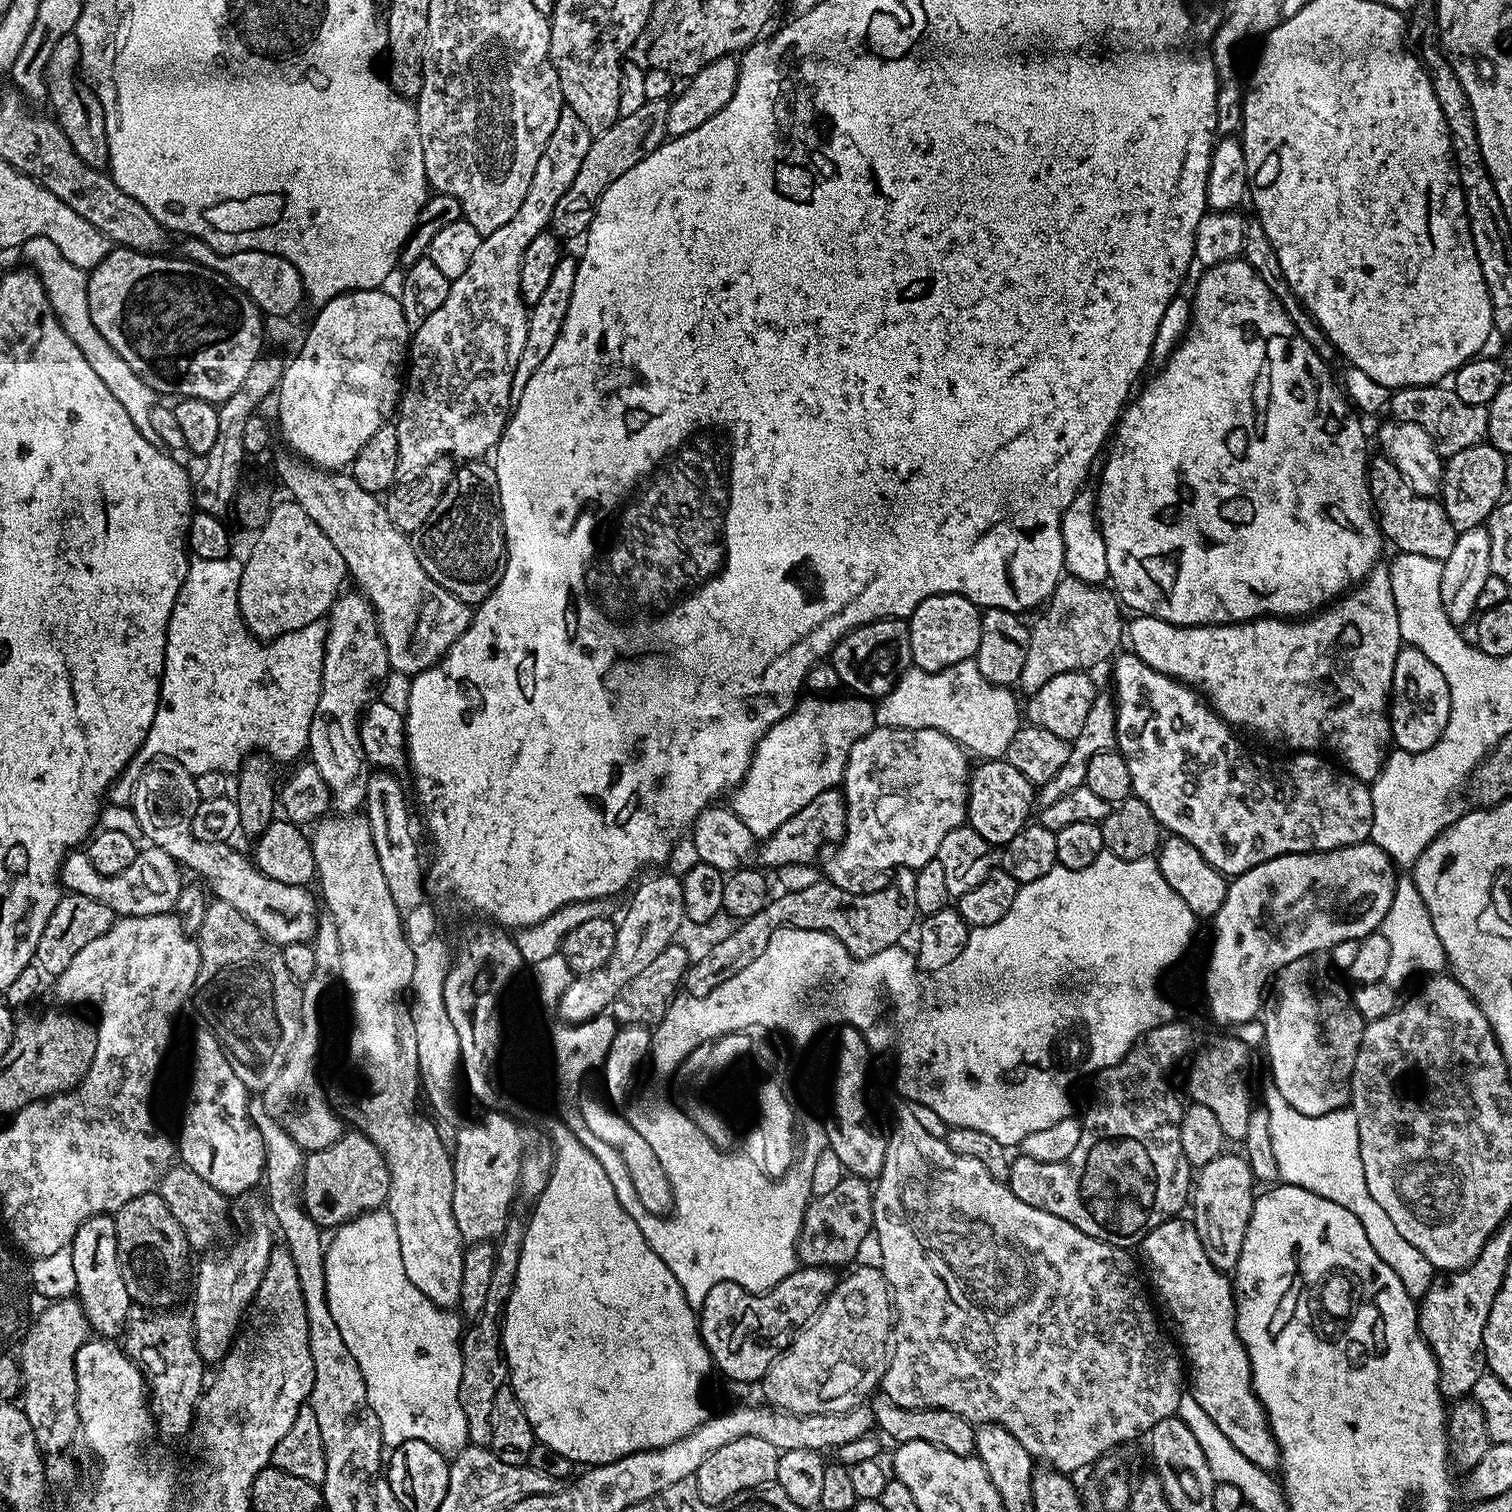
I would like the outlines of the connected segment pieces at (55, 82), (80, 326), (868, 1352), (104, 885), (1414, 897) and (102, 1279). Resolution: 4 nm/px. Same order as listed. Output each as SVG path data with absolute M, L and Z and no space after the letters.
M73 34L63 36L54 46L50 54L50 62L46 66L46 86L48 87L47 103L52 104L51 115L60 125L62 134L70 138L70 146L86 166L101 170L108 167L110 146L106 142L106 116L98 99L92 92L80 70L80 47L78 38Z
M39 236L30 238L25 244L21 244L18 249L19 255L24 255L23 263L31 271L35 272L36 277L42 282L46 290L46 298L66 334L70 334L70 342L82 350L82 358L90 362L94 374L102 378L102 383L114 398L126 409L126 414L130 414L130 422L138 429L138 434L142 438L147 438L148 432L154 432L152 425L152 412L158 402L158 394L130 366L119 356L118 350L98 334L98 326L94 326L94 318L90 318L90 298L88 297L88 272L85 269L74 266L74 262L69 262L67 258L62 258L62 250L50 242L50 238Z
M853 1267L848 1277L841 1279L821 1306L820 1311L793 1336L787 1348L774 1358L766 1370L762 1387L763 1399L771 1407L794 1414L830 1414L857 1407L863 1396L871 1397L877 1391L880 1379L888 1369L889 1340L894 1331L892 1293L879 1267Z
M141 847L134 862L130 862L130 866L122 870L122 874L109 876L94 870L87 851L73 850L65 856L64 864L60 867L60 882L69 893L94 898L102 902L102 906L110 906L110 910L117 917L153 916L175 909L182 887L180 872L182 873L181 865L161 848Z
M1411 878L1398 881L1396 889L1393 892L1391 889L1388 907L1384 910L1382 931L1386 942L1390 942L1390 966L1386 970L1388 983L1400 986L1407 976L1415 972L1440 974L1445 971L1442 942L1438 934L1434 934L1430 910L1426 910L1426 902L1422 902L1422 894L1418 894L1418 886Z
M108 1214L86 1218L86 1222L78 1226L70 1247L77 1278L75 1295L84 1307L89 1329L104 1338L119 1337L134 1302L126 1290L126 1282L122 1282L115 1219Z

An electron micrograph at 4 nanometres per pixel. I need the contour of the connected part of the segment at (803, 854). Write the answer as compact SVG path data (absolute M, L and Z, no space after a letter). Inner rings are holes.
M827 788L822 794L818 794L818 798L814 798L814 802L802 806L802 810L798 810L798 814L786 818L786 822L782 822L782 826L778 826L778 830L773 836L763 837L759 841L758 856L760 852L761 860L759 863L765 869L769 868L768 870L775 870L791 864L812 864L820 851L823 853L829 846L840 843L845 830L844 793L836 788Z

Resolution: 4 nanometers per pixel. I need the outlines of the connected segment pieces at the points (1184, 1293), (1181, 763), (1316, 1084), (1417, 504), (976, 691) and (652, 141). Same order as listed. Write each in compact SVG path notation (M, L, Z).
M1173 1218L1162 1222L1162 1226L1150 1230L1150 1234L1146 1234L1146 1238L1138 1246L1151 1291L1158 1304L1160 1299L1159 1307L1161 1309L1164 1307L1168 1311L1168 1316L1172 1319L1177 1334L1180 1335L1178 1344L1182 1349L1183 1359L1187 1363L1188 1360L1192 1363L1190 1391L1198 1406L1202 1406L1202 1410L1206 1410L1206 1414L1214 1418L1218 1430L1222 1430L1222 1434L1230 1438L1230 1442L1237 1447L1240 1454L1250 1458L1250 1462L1266 1469L1267 1472L1275 1473L1280 1466L1280 1447L1268 1425L1268 1415L1264 1413L1259 1398L1252 1390L1250 1358L1236 1332L1236 1297L1233 1281L1225 1273L1218 1271L1214 1262L1210 1262L1210 1258L1206 1258L1206 1250L1202 1250L1202 1242L1198 1238L1195 1227L1188 1222L1183 1224L1182 1221L1183 1219Z
M1135 651L1123 652L1111 661L1116 683L1116 748L1126 762L1132 796L1150 808L1165 833L1190 842L1214 870L1235 878L1279 856L1329 852L1365 843L1371 837L1374 806L1371 787L1365 781L1320 754L1300 750L1285 755L1285 760L1271 760L1251 752L1196 689L1146 666Z
M1319 955L1298 958L1276 973L1262 1000L1264 1052L1268 1055L1268 1068L1276 1079L1273 1080L1274 1086L1291 1108L1307 1116L1330 1114L1349 1103L1352 1067L1366 1023L1352 1005L1352 992L1344 989L1338 981L1331 980L1328 972L1329 961Z
M1376 454L1368 462L1368 489L1372 495L1372 507L1376 513L1376 523L1380 525L1383 539L1393 544L1396 552L1423 554L1443 562L1454 551L1457 533L1446 518L1446 510L1439 499L1419 496L1398 474L1394 462L1384 455Z
M975 659L963 660L938 672L910 666L891 691L877 701L875 718L881 728L936 729L962 745L969 753L980 756L979 759L1003 759L1007 755L1011 739L1022 726L1022 712L1021 709L1019 712L1011 692L1013 691L1005 685L988 682L978 670Z
M648 100L635 114L621 116L614 126L610 126L610 130L606 130L593 139L590 150L586 150L586 158L582 158L578 178L574 178L570 190L566 190L566 194L562 194L558 206L554 206L551 231L561 238L583 237L587 233L596 213L596 203L600 201L604 191L610 188L615 180L622 178L622 174L626 174L626 170L630 170L630 166L643 164L644 159L657 146L664 143L668 136L666 130L668 105L668 100Z

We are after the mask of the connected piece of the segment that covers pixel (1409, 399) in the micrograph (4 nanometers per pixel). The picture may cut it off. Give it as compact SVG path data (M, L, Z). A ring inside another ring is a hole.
M1419 384L1413 388L1398 388L1390 396L1390 412L1395 419L1402 422L1414 422L1430 434L1438 454L1442 457L1458 454L1466 446L1483 444L1488 438L1488 406L1470 406L1462 402L1451 387L1434 384Z

